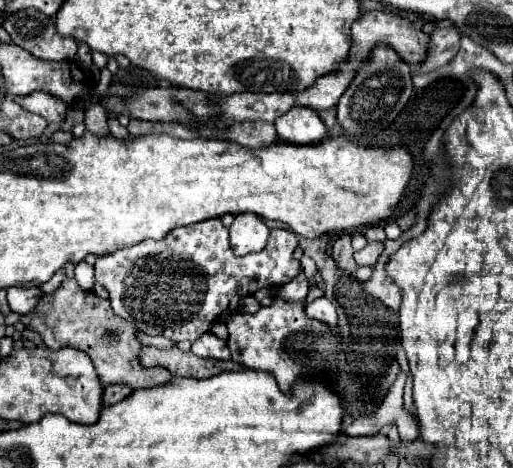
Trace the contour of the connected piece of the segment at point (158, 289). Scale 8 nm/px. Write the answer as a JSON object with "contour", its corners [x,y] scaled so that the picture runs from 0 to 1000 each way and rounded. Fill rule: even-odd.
{"contour":[[[405,468],[398,476],[378,476],[366,485],[343,485],[343,494],[327,498],[316,515],[281,515],[257,528],[230,532],[214,545],[199,545],[187,553],[187,600],[199,605],[214,626],[214,656],[226,673],[265,694],[273,712],[285,716],[320,716],[339,733],[359,724],[382,729],[398,712],[409,707],[413,690],[444,660],[444,643],[456,630],[480,635],[495,630],[511,613],[546,613],[569,600],[585,583],[585,562],[573,553],[573,532],[581,528],[581,511],[573,498],[558,489],[526,494],[522,519],[511,536],[460,549],[444,519],[444,489],[429,468]]]}

